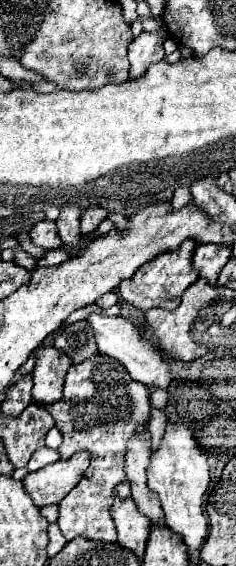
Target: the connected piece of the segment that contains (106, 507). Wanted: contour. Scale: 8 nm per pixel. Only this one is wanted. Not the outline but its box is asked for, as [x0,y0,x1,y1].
[45,355,151,543]

